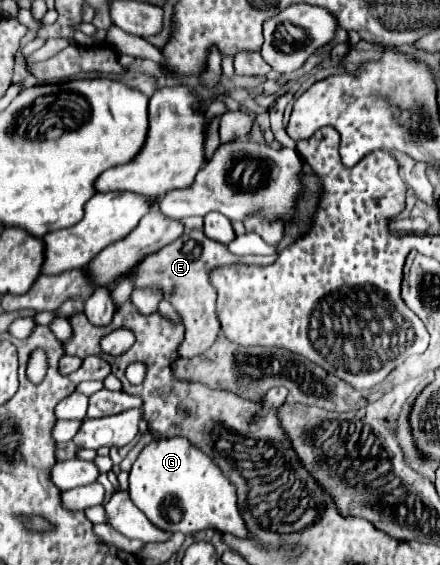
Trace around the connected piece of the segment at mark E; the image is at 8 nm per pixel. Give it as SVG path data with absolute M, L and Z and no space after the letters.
M185 230L181 238L175 242L167 244L159 252L147 256L143 264L137 268L137 282L135 288L143 286L159 286L165 292L165 298L173 304L177 314L181 316L181 322L185 326L185 340L179 346L179 354L185 358L193 358L203 354L211 344L215 342L219 334L219 320L215 316L215 288L209 282L209 272L217 266L227 266L227 264L259 264L267 266L277 260L277 254L271 256L237 256L227 250L225 244L215 242L205 236L203 230Z

